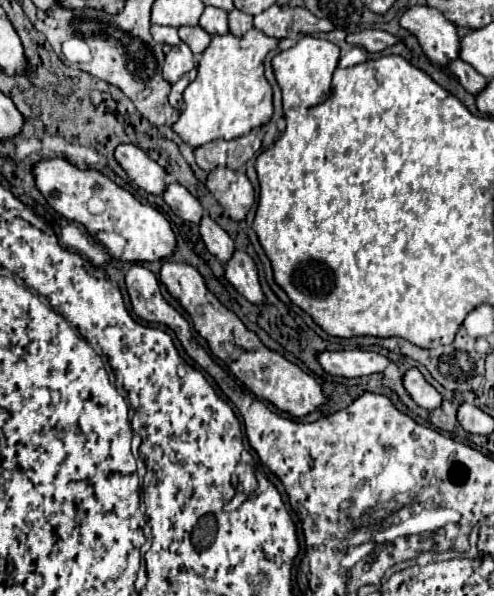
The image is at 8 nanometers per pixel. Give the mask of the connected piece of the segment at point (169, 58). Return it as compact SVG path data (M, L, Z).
M180 43L172 47L172 51L166 55L164 63L164 79L168 83L176 83L184 73L194 69L194 55L186 43Z

